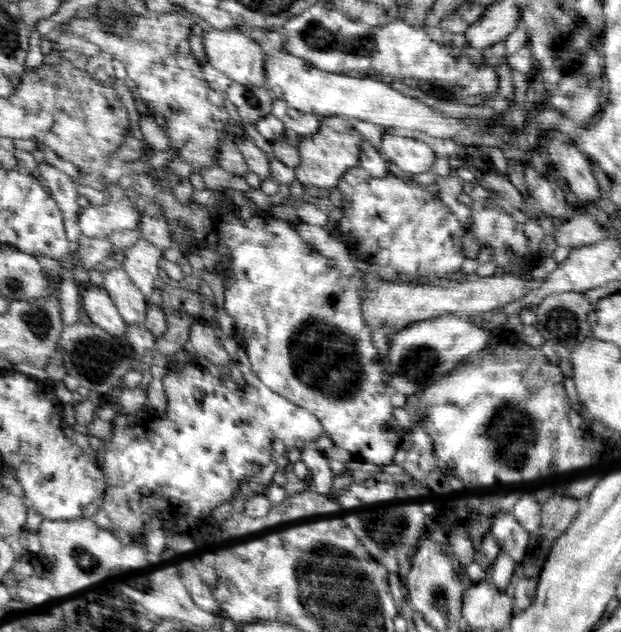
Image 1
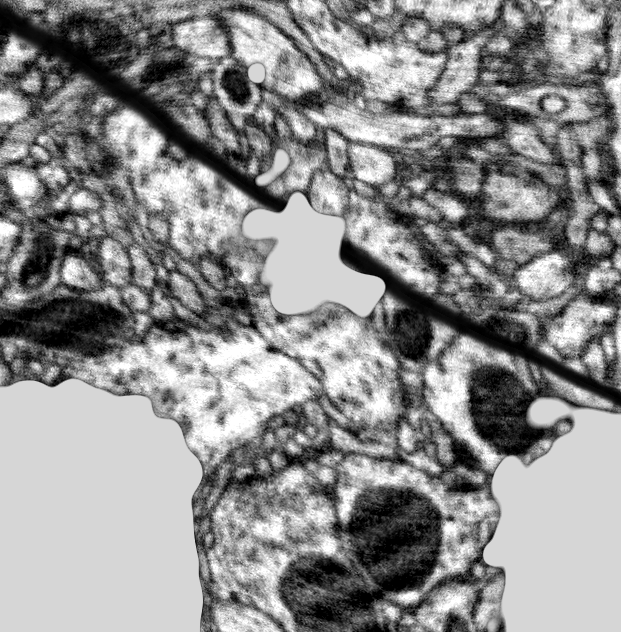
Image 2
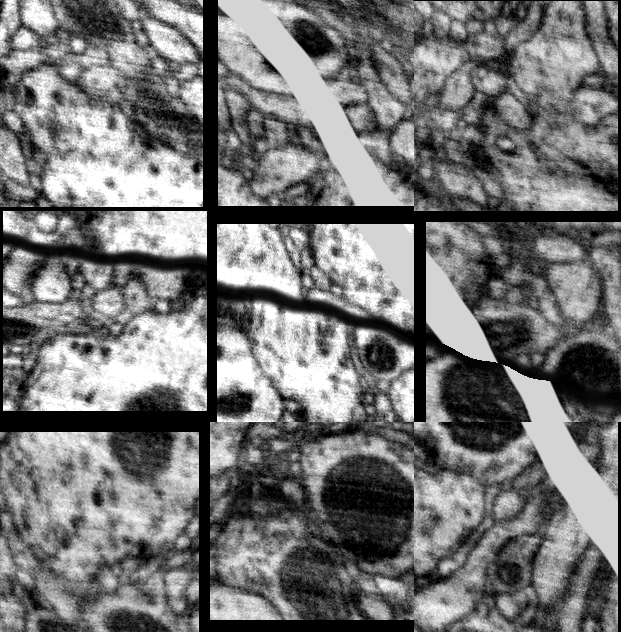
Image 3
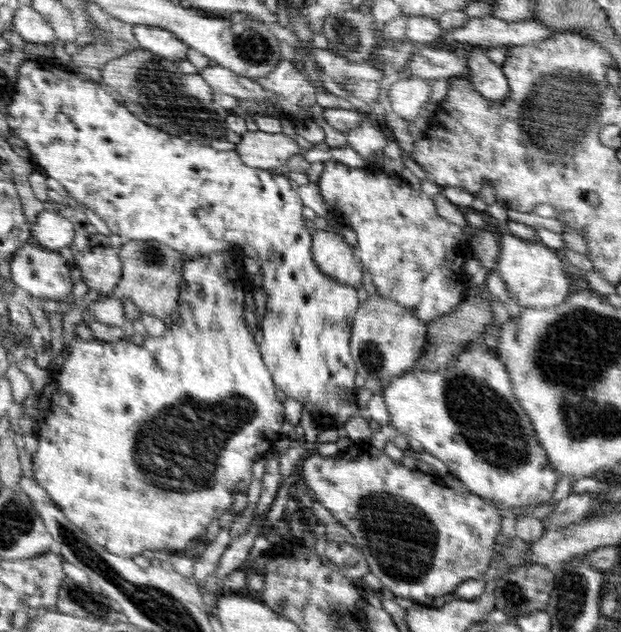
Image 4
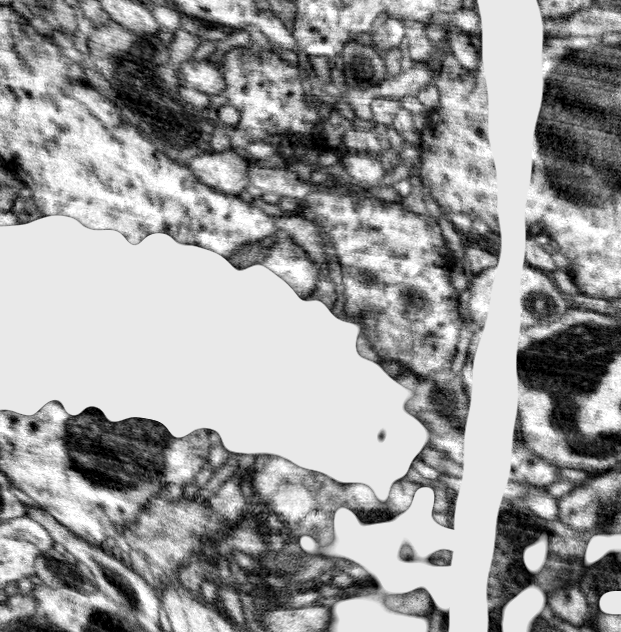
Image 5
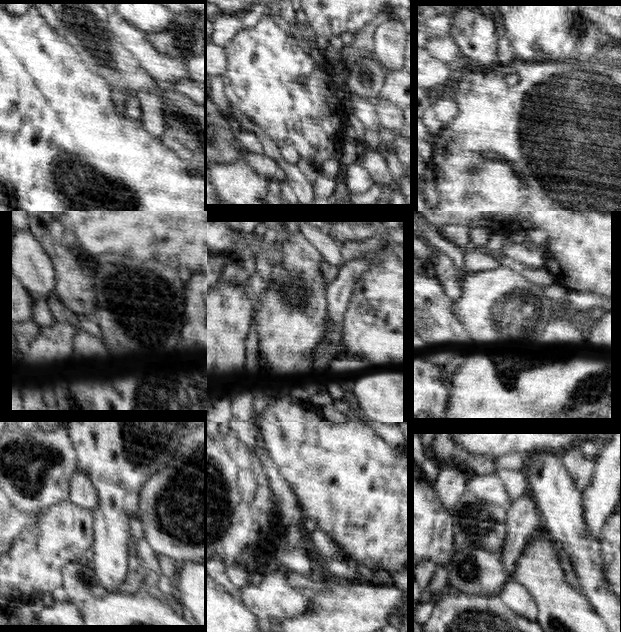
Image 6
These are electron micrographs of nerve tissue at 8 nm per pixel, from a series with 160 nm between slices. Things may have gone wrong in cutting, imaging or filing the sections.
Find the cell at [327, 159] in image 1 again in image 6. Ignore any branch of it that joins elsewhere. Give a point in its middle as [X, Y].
[238, 184]

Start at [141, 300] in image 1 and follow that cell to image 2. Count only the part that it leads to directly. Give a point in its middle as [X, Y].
[115, 260]

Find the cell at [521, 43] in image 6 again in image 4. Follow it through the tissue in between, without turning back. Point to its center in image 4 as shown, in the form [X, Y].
[517, 5]

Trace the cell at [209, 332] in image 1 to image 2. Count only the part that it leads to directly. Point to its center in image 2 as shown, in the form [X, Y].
[182, 287]

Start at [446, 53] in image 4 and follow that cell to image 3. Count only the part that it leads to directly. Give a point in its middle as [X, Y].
[490, 83]

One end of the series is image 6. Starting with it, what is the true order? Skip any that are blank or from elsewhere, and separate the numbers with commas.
6, 5, 4, 3, 2, 1

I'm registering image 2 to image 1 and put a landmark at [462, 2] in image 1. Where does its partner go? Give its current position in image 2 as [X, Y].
[445, 14]

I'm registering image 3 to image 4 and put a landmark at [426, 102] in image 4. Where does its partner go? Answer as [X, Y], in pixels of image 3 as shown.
[449, 116]

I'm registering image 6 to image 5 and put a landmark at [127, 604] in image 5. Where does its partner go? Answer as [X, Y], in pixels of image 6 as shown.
[151, 605]

